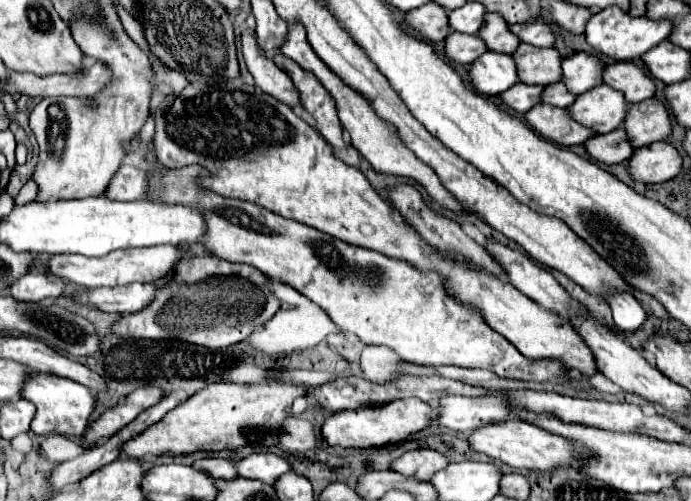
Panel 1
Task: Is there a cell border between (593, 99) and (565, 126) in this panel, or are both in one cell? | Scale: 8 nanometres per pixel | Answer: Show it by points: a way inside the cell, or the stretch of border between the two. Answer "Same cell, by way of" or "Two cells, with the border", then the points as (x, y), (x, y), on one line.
Two cells, with the border (565, 109), (568, 113), (568, 116), (571, 116), (571, 119), (574, 119), (578, 124), (584, 125), (585, 127), (592, 129), (594, 131), (594, 134)

